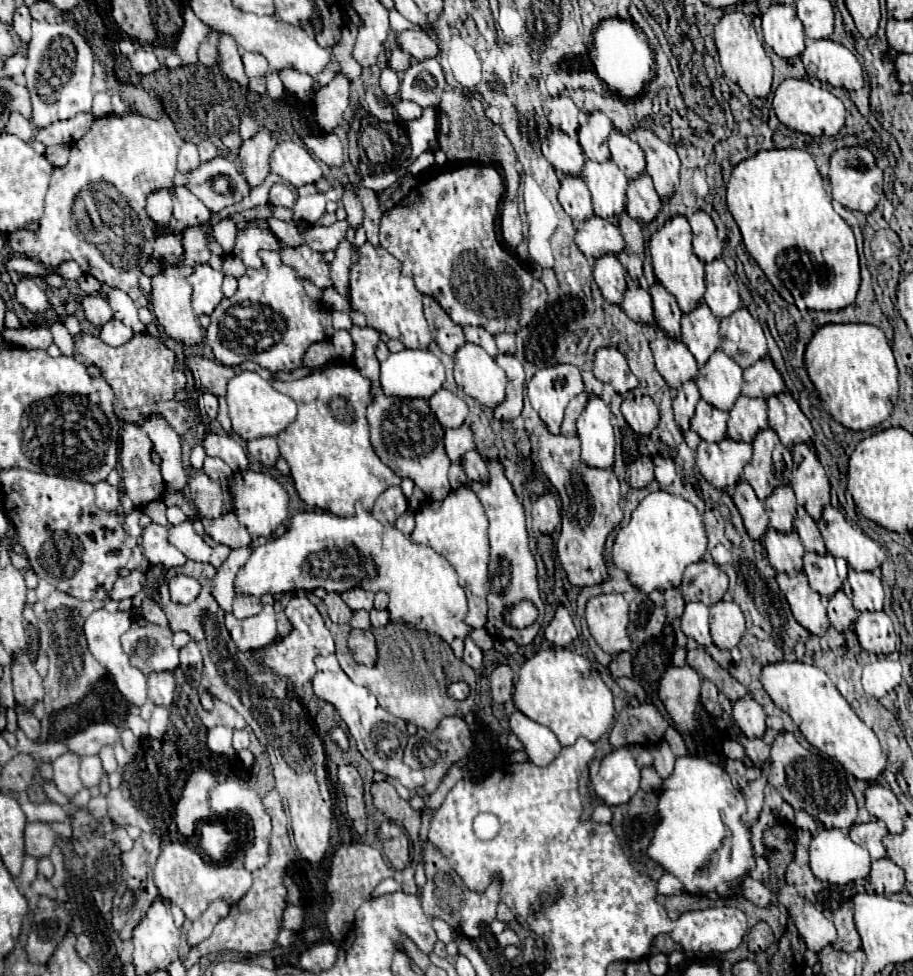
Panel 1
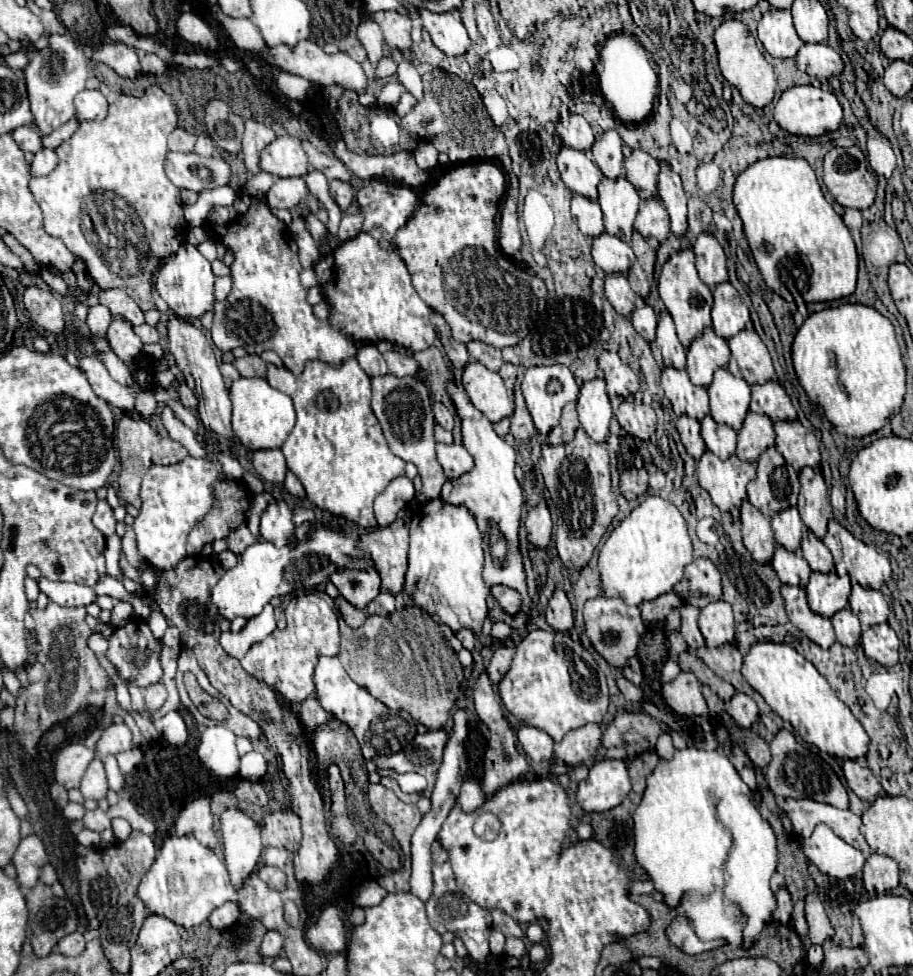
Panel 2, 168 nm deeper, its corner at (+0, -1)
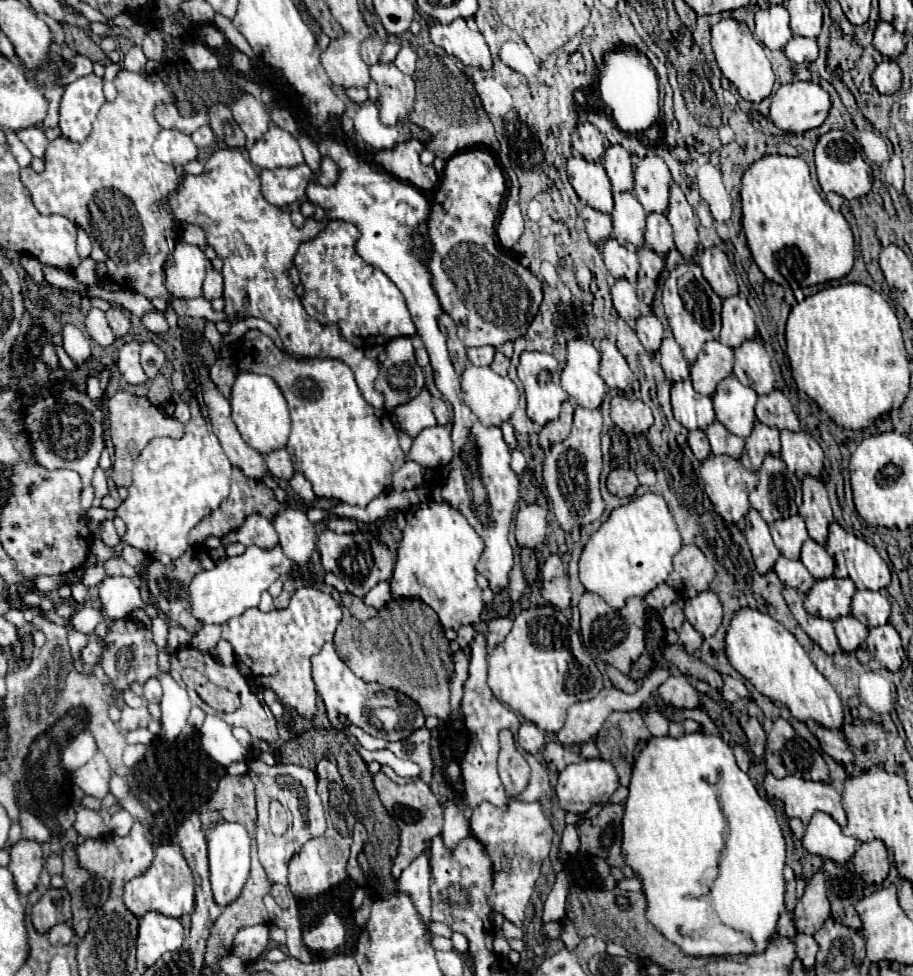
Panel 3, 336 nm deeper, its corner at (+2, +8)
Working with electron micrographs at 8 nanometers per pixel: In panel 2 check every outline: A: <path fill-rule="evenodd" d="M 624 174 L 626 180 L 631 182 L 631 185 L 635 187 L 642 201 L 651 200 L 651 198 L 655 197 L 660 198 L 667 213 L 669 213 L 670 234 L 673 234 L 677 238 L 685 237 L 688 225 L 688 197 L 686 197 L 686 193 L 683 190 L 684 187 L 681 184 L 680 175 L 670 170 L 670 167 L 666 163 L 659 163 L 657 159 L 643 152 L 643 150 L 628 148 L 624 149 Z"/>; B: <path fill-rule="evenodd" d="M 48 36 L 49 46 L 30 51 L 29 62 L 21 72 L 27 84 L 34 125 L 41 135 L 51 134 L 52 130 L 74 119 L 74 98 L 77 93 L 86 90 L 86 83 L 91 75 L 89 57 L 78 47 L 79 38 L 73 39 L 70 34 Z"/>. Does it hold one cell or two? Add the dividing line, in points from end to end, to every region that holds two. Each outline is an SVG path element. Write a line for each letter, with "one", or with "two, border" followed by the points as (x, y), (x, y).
A: two, border (660, 163), (657, 175), (658, 196)
B: one

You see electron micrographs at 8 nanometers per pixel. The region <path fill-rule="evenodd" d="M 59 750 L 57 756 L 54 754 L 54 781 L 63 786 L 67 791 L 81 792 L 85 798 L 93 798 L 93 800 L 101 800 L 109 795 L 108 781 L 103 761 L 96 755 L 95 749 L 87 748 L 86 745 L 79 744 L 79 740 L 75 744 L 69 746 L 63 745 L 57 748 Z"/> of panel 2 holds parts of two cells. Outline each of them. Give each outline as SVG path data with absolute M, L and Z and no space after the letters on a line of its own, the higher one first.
M79 740L69 746L60 746L58 750L59 754L54 754L54 781L67 791L77 791L89 764L97 757L96 751L79 744Z
M95 757L89 764L77 792L81 792L85 798L93 798L93 800L101 800L107 795L110 796L106 771L100 757Z

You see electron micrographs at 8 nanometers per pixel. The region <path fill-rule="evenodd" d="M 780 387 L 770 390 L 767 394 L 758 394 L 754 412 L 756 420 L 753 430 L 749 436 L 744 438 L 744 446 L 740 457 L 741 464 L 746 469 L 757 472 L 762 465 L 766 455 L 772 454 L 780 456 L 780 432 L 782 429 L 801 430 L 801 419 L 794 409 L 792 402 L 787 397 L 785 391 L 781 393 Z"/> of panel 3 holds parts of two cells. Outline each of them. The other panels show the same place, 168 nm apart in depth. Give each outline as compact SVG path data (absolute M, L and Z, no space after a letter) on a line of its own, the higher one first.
M780 387L770 390L767 394L758 394L754 412L756 420L769 427L782 429L801 430L801 419L794 409L792 402L785 391L781 393Z
M755 420L753 430L744 438L744 446L740 457L746 469L757 472L766 455L780 456L780 431Z

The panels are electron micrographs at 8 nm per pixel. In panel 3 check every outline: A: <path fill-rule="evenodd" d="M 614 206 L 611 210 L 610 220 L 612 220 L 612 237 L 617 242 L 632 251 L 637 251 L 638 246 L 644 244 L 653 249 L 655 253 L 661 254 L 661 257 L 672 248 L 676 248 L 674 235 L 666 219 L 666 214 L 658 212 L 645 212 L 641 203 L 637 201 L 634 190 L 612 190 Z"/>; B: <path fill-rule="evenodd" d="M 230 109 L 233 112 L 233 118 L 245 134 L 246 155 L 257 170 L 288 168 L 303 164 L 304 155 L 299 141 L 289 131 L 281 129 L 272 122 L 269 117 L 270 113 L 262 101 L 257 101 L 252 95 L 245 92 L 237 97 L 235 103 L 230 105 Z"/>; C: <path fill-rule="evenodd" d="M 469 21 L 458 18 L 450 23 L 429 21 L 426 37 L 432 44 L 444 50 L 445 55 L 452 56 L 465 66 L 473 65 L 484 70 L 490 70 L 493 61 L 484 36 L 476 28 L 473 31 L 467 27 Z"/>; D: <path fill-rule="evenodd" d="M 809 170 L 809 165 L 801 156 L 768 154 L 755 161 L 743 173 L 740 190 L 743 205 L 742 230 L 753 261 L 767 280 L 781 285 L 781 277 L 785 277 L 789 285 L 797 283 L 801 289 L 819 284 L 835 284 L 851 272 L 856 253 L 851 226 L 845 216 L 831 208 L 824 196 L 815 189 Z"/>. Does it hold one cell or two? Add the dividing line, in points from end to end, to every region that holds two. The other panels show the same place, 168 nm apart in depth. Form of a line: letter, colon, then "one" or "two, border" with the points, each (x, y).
A: two, border (646, 212), (643, 230), (644, 243)
B: two, border (272, 122), (266, 131), (246, 149)
C: one
D: one

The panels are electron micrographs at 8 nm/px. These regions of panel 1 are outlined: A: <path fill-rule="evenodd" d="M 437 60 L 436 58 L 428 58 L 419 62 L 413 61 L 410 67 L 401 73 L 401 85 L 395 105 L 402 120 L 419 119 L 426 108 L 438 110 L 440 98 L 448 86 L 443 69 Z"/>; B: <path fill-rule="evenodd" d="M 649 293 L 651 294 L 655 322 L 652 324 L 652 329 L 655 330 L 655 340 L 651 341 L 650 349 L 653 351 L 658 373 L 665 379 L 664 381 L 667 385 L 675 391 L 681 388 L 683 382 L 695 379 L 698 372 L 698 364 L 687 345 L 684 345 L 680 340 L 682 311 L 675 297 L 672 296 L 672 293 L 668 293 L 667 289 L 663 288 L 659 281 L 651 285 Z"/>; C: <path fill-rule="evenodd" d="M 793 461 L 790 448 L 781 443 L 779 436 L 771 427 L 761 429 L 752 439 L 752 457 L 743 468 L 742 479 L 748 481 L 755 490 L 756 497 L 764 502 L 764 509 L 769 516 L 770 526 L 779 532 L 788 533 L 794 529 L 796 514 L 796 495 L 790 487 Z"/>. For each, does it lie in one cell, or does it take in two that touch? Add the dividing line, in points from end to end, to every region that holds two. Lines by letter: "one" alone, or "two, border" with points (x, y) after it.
A: two, border (397, 99), (411, 100), (422, 110)
B: two, border (654, 323), (669, 336), (679, 340)
C: two, border (789, 485), (779, 484), (764, 501)

